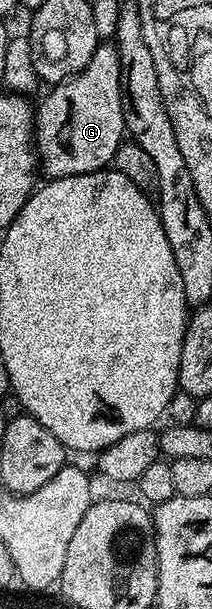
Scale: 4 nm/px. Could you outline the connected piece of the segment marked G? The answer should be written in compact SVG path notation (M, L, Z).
M101 41L94 56L90 56L90 64L86 64L82 72L70 76L64 82L55 83L49 90L52 91L41 100L40 106L38 102L34 110L34 141L39 169L43 173L45 170L49 179L82 176L105 169L118 152L120 143L126 138L120 87L120 61L115 41Z

